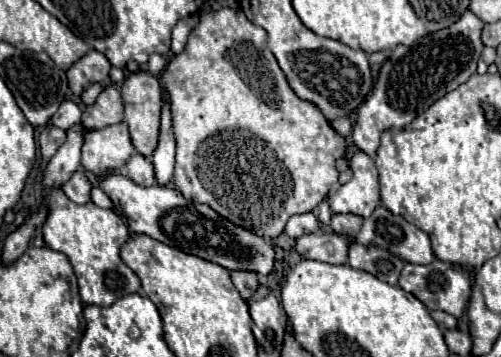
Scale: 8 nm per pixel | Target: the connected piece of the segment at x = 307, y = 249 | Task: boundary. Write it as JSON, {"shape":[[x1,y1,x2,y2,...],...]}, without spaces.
{"shape":[[304,234,294,242,294,252,298,252,302,258,320,260,328,264,344,264,348,254,348,244,338,234]]}

